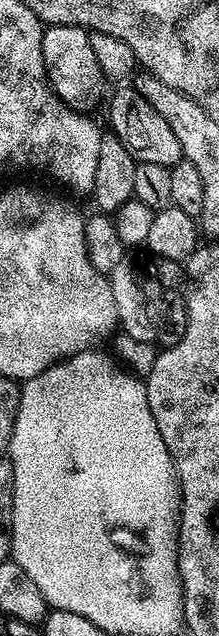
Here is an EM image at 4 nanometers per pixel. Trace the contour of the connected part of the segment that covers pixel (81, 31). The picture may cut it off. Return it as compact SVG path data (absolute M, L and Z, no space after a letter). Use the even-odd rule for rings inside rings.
M70 25L45 26L42 37L42 61L46 65L48 84L54 89L57 97L75 111L92 113L100 102L105 102L106 80L98 60L94 57L94 48L90 46L90 34L85 28Z

